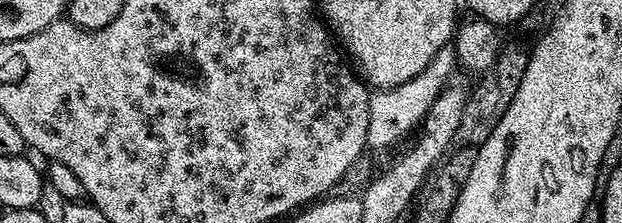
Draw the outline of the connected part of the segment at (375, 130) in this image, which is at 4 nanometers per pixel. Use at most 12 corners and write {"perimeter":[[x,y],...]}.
{"perimeter":[[446,46],[411,82],[369,97],[369,144],[412,133],[458,71]]}

